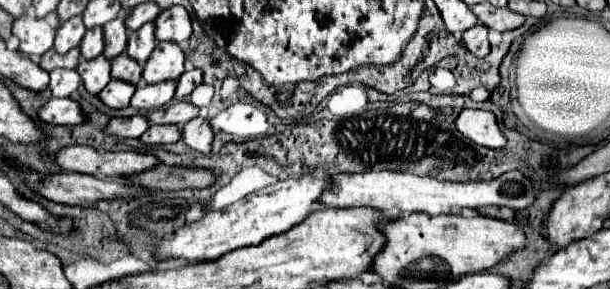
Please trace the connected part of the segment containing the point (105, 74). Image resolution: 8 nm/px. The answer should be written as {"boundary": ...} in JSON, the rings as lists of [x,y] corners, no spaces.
{"boundary":[[[101,54],[93,60],[81,60],[79,66],[77,66],[77,72],[83,80],[83,86],[89,94],[97,96],[105,84],[111,80],[111,62]]]}

